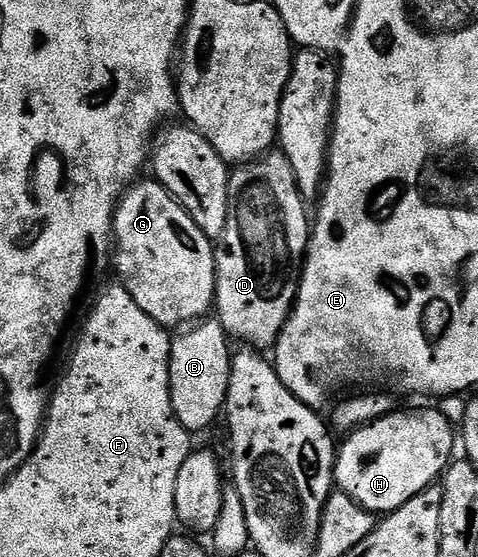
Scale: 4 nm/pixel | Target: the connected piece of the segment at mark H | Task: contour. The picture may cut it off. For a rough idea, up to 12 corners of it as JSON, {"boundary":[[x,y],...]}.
{"boundary":[[394,410],[340,441],[336,487],[388,514],[442,479],[455,428]]}

